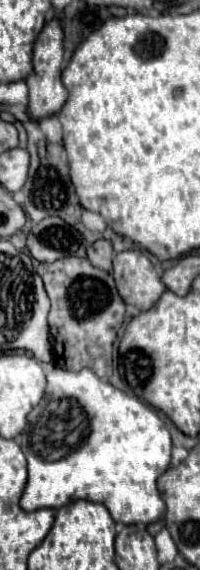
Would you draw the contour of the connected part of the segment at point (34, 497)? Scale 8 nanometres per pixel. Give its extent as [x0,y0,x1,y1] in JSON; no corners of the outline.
[20,366,172,524]

